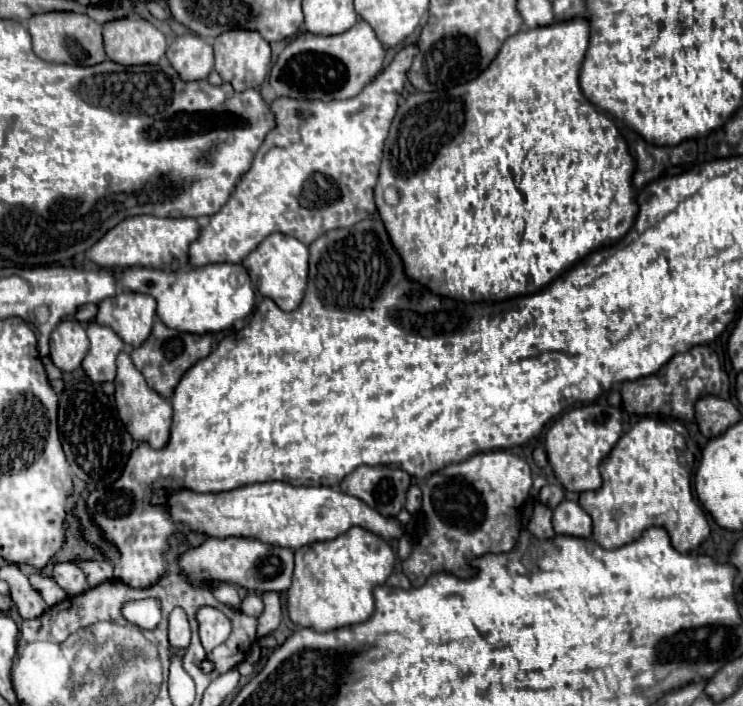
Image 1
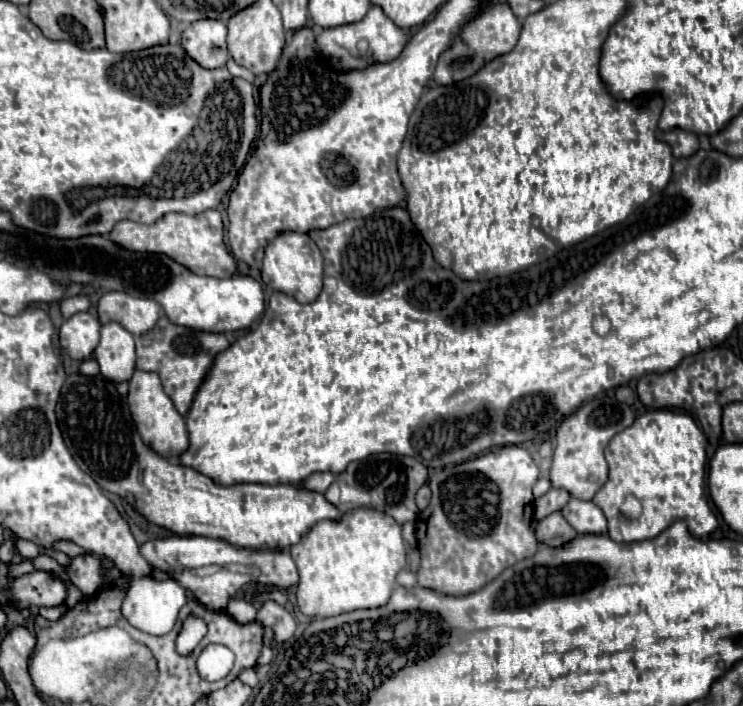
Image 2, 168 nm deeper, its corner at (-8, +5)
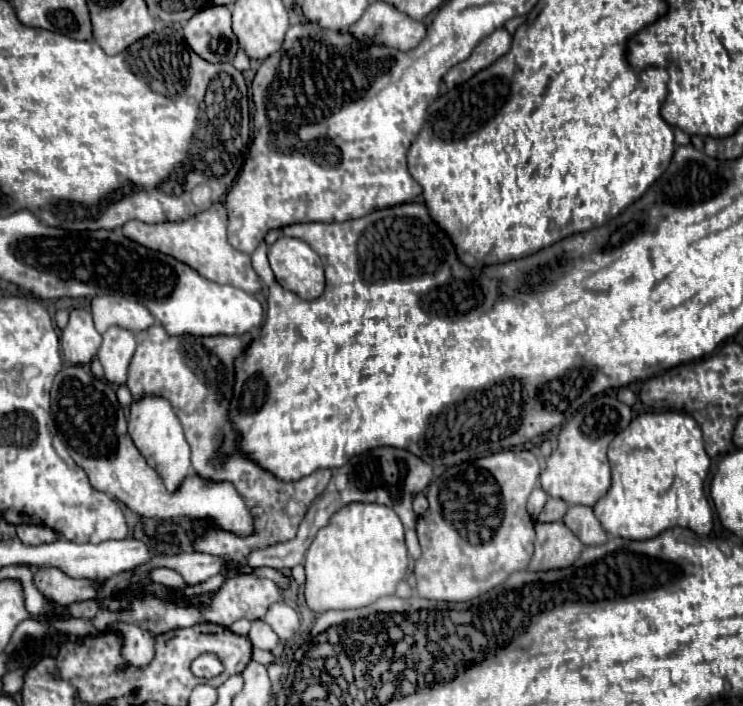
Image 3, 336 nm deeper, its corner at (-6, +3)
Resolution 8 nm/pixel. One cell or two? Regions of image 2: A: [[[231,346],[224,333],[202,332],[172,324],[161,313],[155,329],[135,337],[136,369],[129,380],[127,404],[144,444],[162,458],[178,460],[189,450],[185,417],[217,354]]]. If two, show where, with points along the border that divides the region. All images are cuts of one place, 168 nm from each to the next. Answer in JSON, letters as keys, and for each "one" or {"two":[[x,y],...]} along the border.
{"A":{"two":[[136,369],[152,371],[159,378],[165,393],[171,399],[175,409],[184,417]]}}

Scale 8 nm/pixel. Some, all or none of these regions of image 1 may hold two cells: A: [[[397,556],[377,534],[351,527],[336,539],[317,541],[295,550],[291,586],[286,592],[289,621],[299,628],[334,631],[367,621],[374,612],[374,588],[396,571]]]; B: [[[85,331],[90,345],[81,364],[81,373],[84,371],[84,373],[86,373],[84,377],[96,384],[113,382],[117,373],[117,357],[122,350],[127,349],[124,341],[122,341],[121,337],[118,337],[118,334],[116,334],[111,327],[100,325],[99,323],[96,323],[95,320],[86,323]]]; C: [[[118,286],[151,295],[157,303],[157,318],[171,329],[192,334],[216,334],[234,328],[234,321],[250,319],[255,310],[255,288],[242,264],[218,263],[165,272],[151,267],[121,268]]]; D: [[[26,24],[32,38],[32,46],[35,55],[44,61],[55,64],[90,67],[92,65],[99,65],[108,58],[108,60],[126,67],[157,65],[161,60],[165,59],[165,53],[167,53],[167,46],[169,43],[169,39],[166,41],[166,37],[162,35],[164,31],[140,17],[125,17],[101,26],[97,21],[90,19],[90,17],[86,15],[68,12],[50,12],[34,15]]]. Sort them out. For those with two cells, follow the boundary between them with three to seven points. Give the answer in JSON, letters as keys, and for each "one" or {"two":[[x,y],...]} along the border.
{"A":"one","B":"one","C":"one","D":{"two":[[103,26],[102,40],[107,57]]}}

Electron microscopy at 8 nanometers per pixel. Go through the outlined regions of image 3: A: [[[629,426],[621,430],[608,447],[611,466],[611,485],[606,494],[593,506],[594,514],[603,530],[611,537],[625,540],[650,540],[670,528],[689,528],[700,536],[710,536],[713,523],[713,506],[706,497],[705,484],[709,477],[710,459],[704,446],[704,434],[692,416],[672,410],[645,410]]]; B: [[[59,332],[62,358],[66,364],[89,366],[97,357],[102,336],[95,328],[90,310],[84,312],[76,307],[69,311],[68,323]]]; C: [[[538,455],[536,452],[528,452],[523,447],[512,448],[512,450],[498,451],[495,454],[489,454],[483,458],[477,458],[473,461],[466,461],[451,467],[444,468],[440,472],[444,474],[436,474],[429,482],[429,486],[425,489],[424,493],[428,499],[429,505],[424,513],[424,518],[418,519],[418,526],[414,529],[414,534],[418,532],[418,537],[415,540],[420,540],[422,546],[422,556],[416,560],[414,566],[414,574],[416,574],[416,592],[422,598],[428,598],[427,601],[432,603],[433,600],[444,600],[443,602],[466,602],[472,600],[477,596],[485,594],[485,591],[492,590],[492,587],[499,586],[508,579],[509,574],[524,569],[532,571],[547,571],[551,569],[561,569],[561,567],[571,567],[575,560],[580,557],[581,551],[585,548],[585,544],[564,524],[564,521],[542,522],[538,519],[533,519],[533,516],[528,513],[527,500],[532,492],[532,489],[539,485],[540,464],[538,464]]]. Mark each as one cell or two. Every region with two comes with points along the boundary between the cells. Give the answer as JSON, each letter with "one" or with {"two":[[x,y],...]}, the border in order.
{"A":"one","B":"one","C":{"two":[[535,519],[533,550],[527,565],[528,568]]}}

